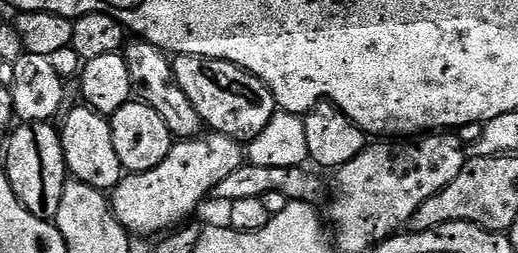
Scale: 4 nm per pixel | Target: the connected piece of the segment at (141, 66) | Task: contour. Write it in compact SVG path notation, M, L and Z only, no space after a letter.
M141 38L131 39L125 45L124 55L128 62L128 74L132 74L134 96L141 103L152 106L152 110L164 118L164 126L168 126L171 137L175 141L196 140L203 135L204 125L200 114L196 114L196 106L188 102L188 94L184 94L184 90L180 90L180 82L176 82L173 59L161 48Z

